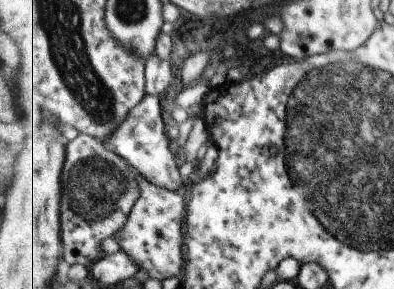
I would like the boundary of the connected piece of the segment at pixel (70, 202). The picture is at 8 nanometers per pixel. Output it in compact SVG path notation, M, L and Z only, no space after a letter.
M80 133L71 142L66 143L67 152L65 159L62 181L64 191L62 192L62 237L64 266L82 264L90 269L94 263L101 259L104 249L102 243L109 237L117 235L122 228L126 227L130 212L133 211L141 196L141 185L138 181L139 171L132 167L123 157L108 147L102 140L90 134Z

